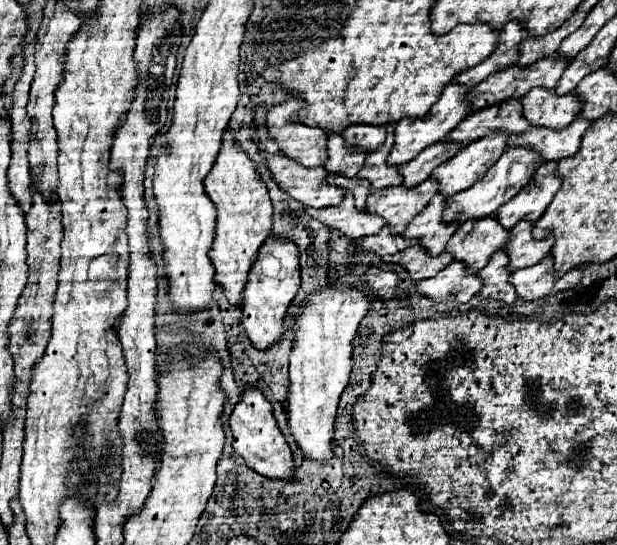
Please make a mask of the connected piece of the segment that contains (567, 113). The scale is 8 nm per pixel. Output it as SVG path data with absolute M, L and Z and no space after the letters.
M534 88L526 98L522 98L524 116L534 126L554 126L560 130L568 122L572 122L582 110L582 98L574 92L556 94L556 90Z

